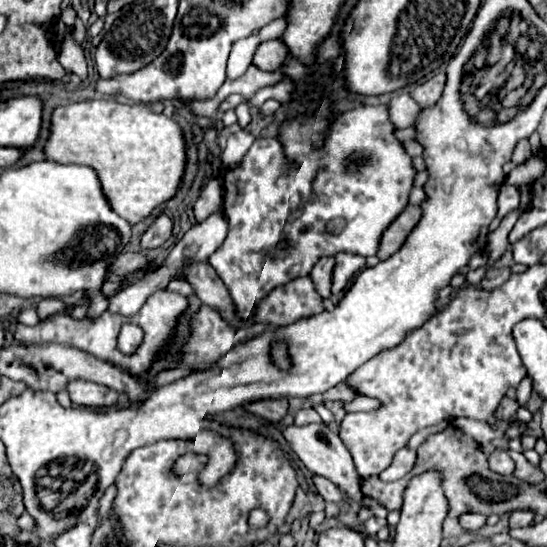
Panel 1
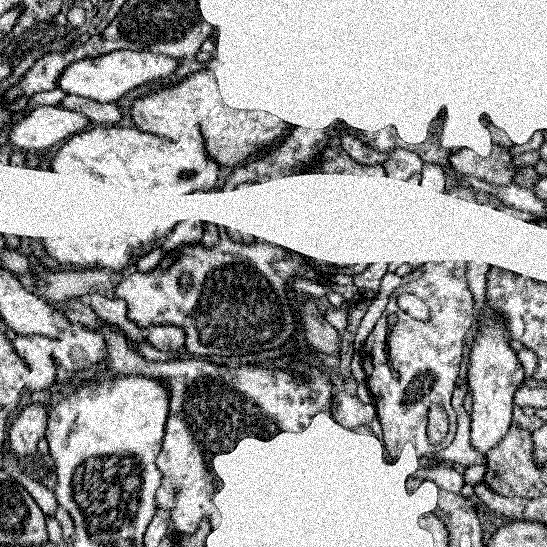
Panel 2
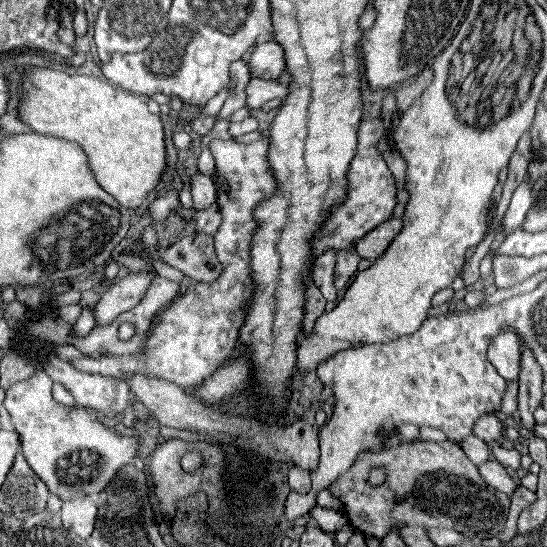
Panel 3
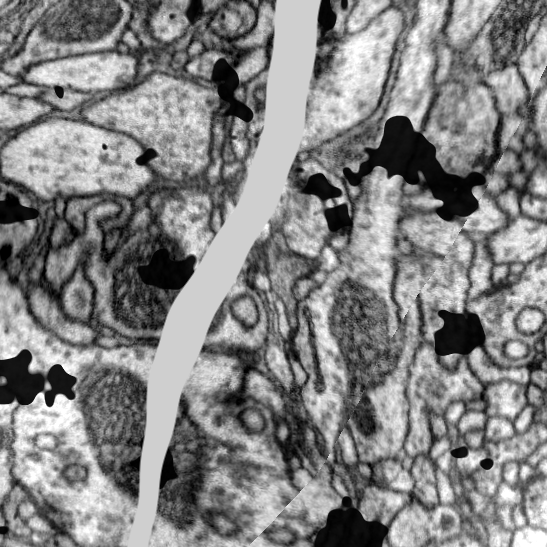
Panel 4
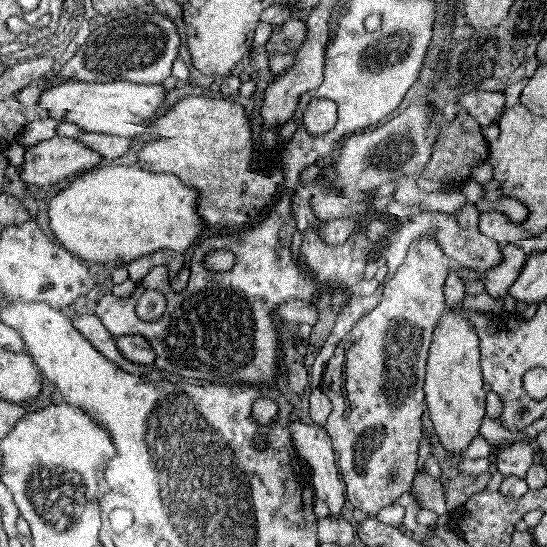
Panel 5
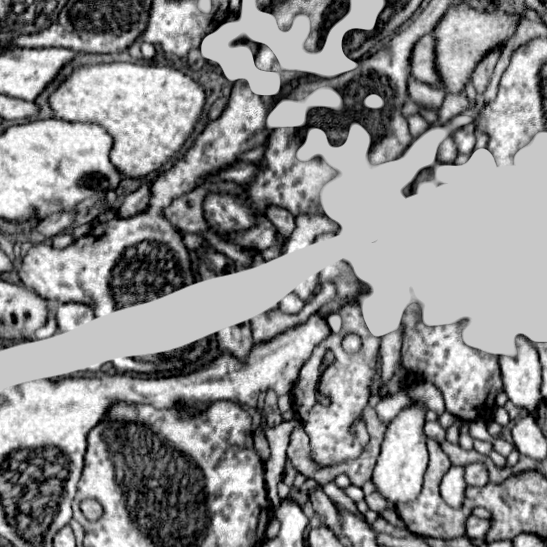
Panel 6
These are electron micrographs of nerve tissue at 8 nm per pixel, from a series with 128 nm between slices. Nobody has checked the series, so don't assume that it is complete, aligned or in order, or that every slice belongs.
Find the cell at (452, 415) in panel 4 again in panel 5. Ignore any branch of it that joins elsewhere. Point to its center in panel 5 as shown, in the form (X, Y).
(474, 468)

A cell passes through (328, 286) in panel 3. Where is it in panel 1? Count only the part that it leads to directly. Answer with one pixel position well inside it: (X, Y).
(322, 276)

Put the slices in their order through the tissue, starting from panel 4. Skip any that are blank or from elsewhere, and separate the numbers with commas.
4, 5, 2, 6, 1, 3

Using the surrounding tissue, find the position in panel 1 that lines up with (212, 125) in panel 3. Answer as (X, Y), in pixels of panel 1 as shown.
(213, 124)

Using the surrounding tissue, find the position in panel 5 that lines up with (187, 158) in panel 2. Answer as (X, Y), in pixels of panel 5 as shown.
(155, 210)

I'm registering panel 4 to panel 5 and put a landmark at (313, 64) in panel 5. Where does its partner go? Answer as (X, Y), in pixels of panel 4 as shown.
(253, 49)

